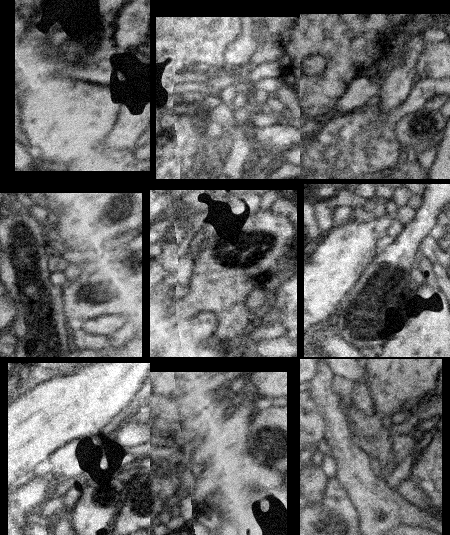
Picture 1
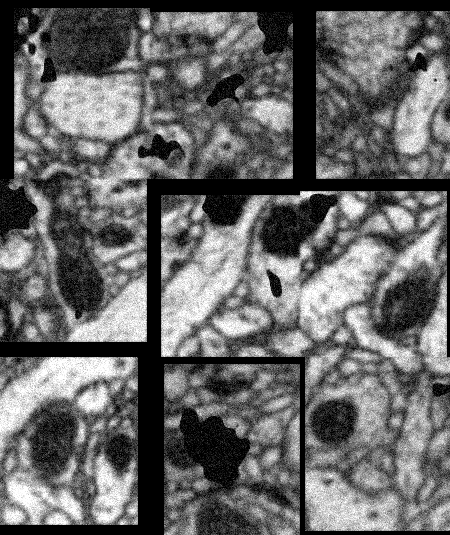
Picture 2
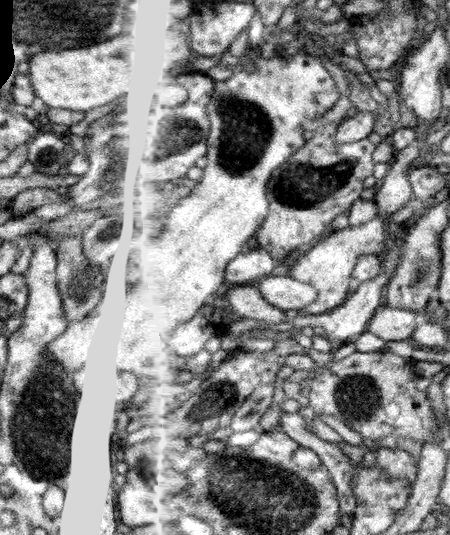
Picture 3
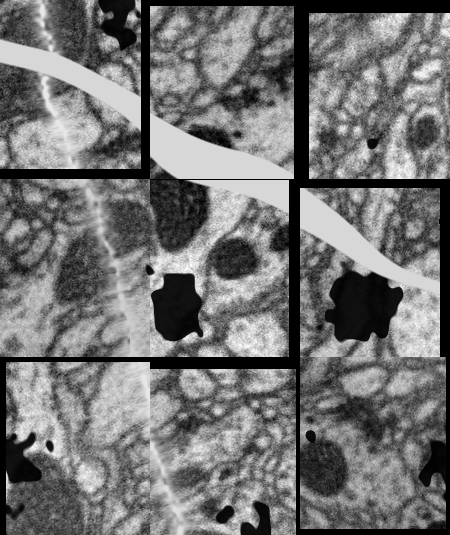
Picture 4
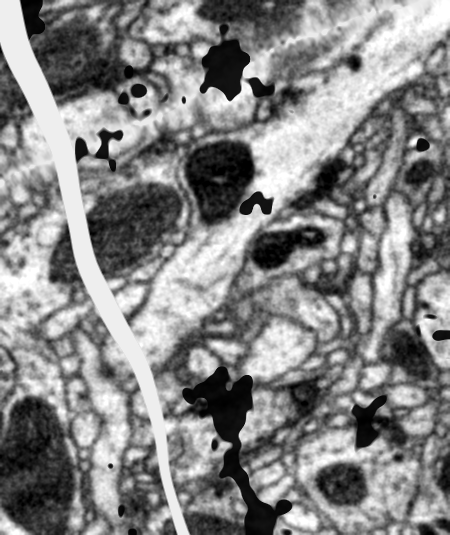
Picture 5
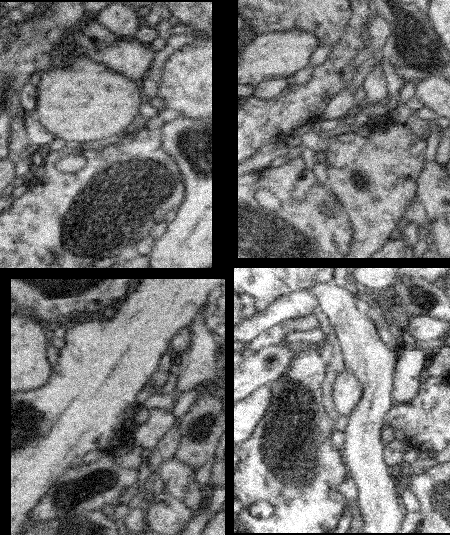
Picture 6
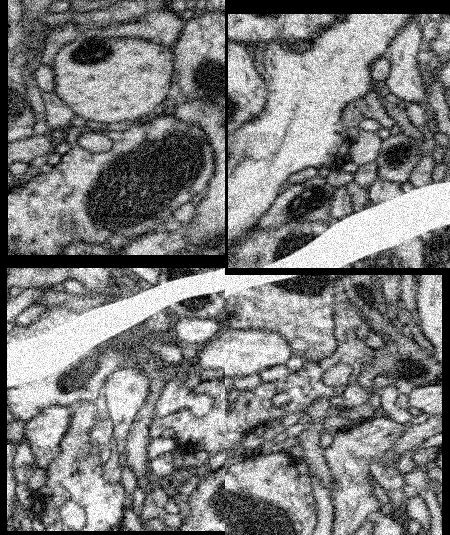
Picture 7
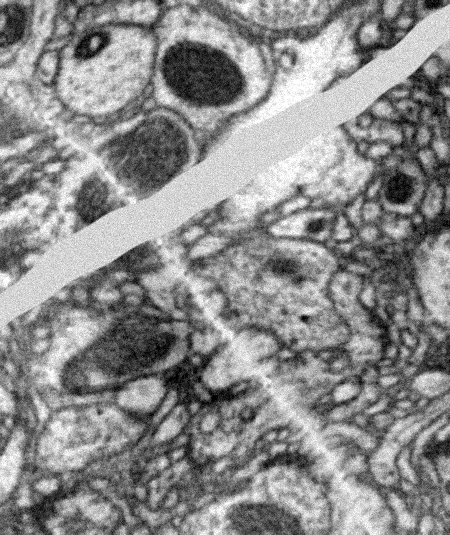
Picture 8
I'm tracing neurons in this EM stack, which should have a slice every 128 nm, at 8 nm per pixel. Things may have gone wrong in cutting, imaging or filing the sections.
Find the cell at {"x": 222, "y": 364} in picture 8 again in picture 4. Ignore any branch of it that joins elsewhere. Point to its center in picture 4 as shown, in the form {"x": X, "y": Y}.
{"x": 257, "y": 342}

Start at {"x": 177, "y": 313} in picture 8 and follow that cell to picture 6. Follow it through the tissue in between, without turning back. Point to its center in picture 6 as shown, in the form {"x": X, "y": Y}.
{"x": 379, "y": 273}

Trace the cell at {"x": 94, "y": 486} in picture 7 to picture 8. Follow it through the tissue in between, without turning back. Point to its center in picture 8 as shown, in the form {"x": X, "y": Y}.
{"x": 102, "y": 521}

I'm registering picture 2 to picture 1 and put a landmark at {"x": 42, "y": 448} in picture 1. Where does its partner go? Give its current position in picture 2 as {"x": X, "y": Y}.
{"x": 65, "y": 397}

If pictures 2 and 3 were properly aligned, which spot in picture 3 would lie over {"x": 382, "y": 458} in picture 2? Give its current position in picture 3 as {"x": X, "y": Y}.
{"x": 402, "y": 428}

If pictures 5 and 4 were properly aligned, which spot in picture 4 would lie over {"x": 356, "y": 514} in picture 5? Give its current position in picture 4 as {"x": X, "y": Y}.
{"x": 341, "y": 507}

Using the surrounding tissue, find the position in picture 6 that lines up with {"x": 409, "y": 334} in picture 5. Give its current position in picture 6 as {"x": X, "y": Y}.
{"x": 421, "y": 25}

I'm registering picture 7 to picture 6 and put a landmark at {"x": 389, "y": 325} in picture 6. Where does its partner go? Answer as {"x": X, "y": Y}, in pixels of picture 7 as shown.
{"x": 164, "y": 330}

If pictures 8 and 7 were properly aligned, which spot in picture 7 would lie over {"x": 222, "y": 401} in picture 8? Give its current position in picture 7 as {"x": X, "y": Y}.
{"x": 214, "y": 385}

